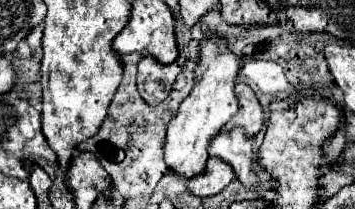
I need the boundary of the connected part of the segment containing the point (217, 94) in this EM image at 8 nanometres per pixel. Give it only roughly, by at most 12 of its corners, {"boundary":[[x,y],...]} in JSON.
{"boundary":[[205,37],[197,83],[171,119],[167,165],[187,179],[237,113],[237,57]]}

